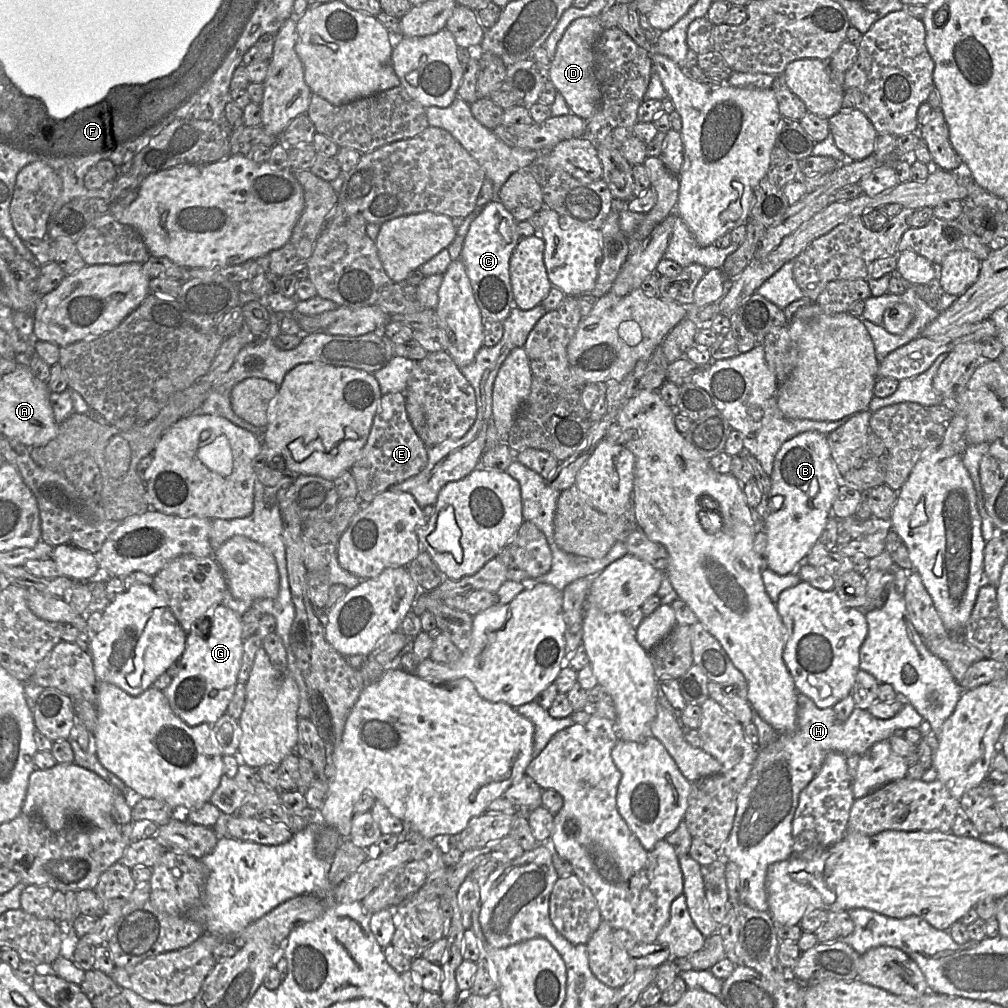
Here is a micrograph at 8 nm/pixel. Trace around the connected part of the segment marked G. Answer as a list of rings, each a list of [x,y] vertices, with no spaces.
[[[223,603],[212,609],[212,627],[209,634],[203,637],[198,634],[196,621],[187,633],[186,646],[180,657],[180,669],[172,678],[169,686],[163,690],[174,713],[189,726],[202,723],[213,725],[227,711],[238,683],[241,668],[244,639],[242,636],[242,616]]]

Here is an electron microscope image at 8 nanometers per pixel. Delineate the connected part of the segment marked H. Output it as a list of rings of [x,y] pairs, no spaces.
[[[798,693],[798,719],[797,726],[793,731],[778,733],[774,742],[767,747],[758,750],[756,762],[747,780],[750,780],[751,792],[753,793],[752,808],[763,809],[757,820],[772,818],[786,818],[790,810],[791,803],[786,803],[788,796],[797,795],[798,802],[801,791],[811,782],[820,770],[828,753],[836,751],[845,756],[862,756],[875,743],[888,740],[894,735],[897,729],[919,728],[924,721],[917,710],[906,702],[901,710],[892,718],[878,719],[867,709],[855,708],[850,717],[845,721],[840,721],[835,714],[833,707],[819,708],[812,699],[803,693]]]

